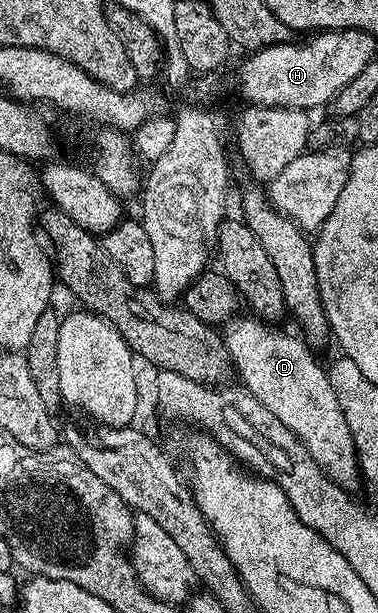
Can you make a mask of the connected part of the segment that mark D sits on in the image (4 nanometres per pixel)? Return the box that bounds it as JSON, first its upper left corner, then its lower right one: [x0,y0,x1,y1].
[222,319,361,490]

